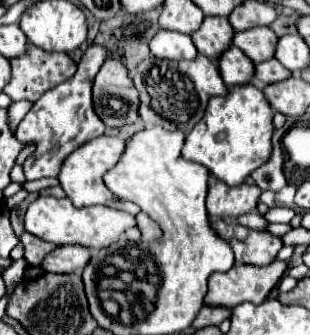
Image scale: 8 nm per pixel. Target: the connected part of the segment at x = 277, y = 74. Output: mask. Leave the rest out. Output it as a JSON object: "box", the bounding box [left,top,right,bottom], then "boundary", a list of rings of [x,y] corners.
{"box":[256,58,292,84],"boundary":[[[276,58],[266,60],[256,64],[256,80],[260,84],[274,84],[274,82],[282,82],[286,78],[290,78],[292,72],[288,68],[284,68]]]}

